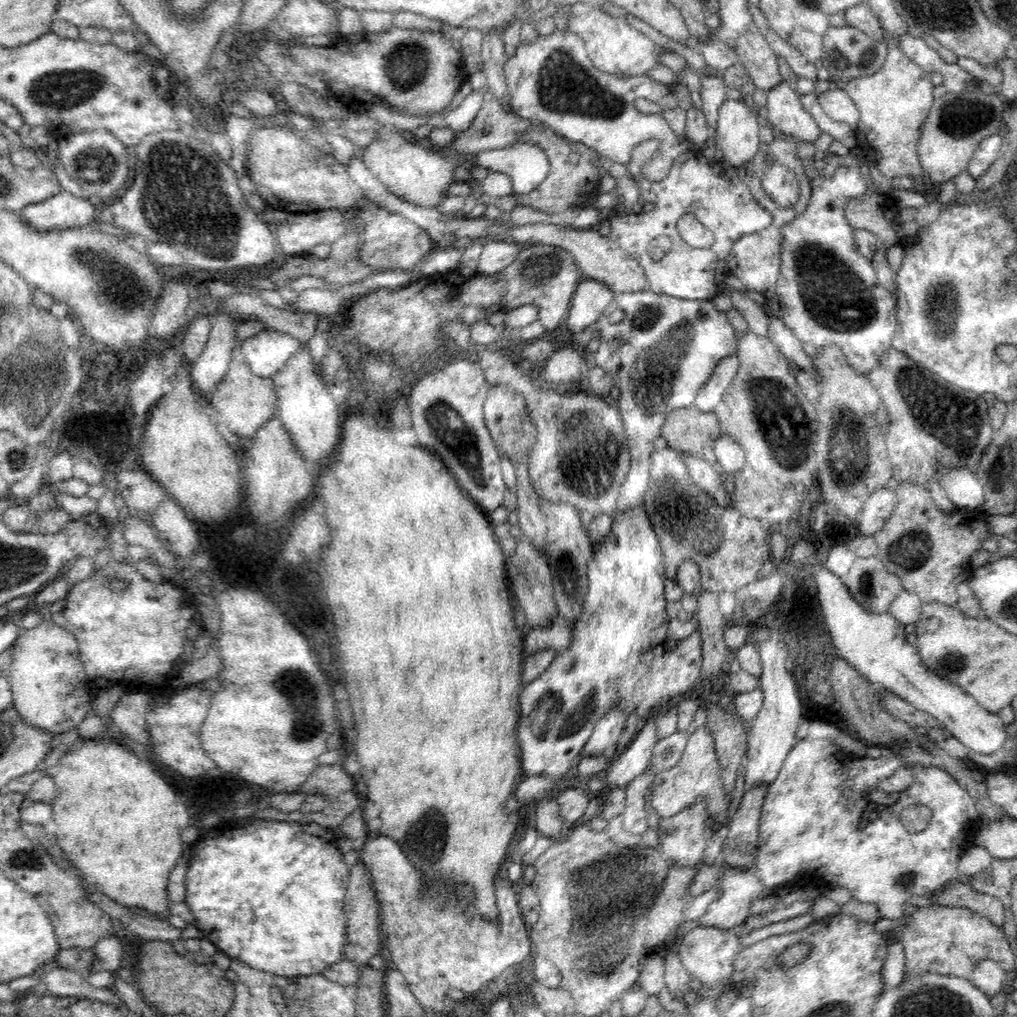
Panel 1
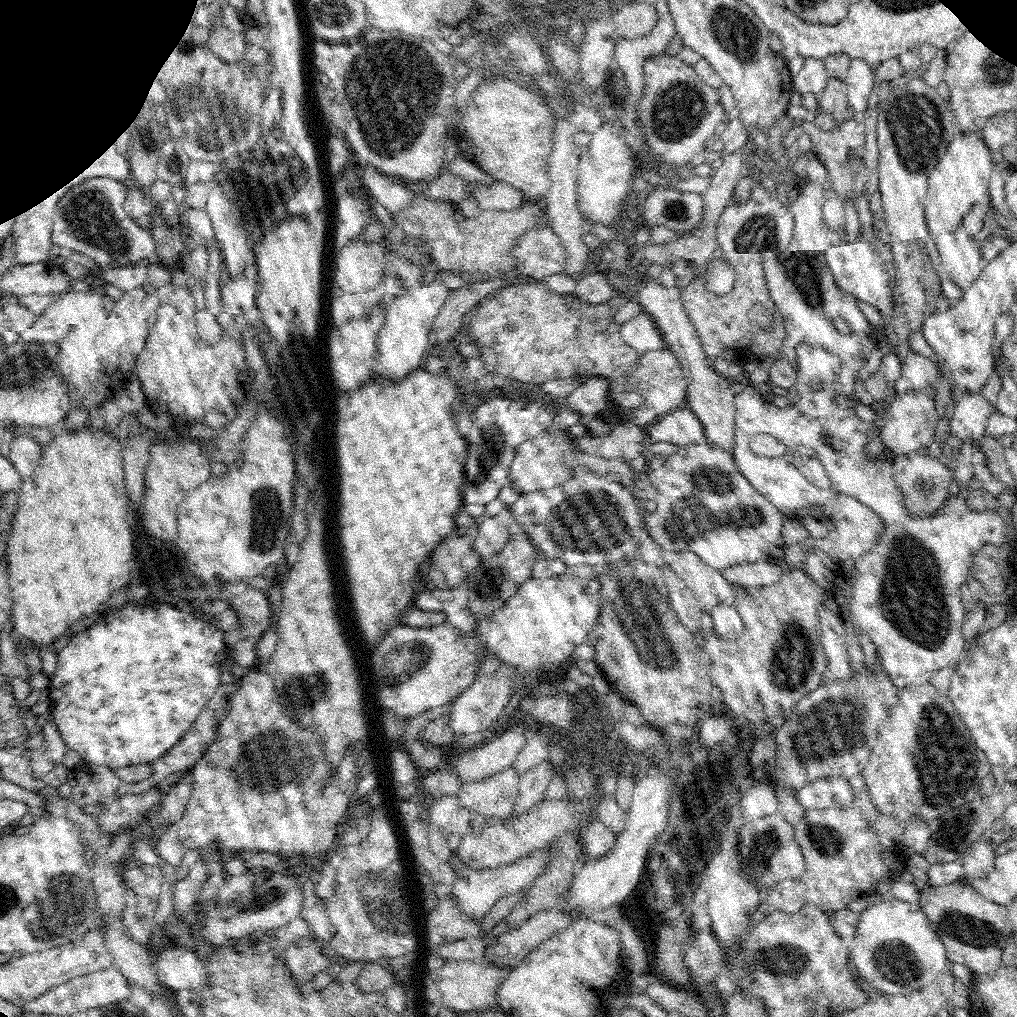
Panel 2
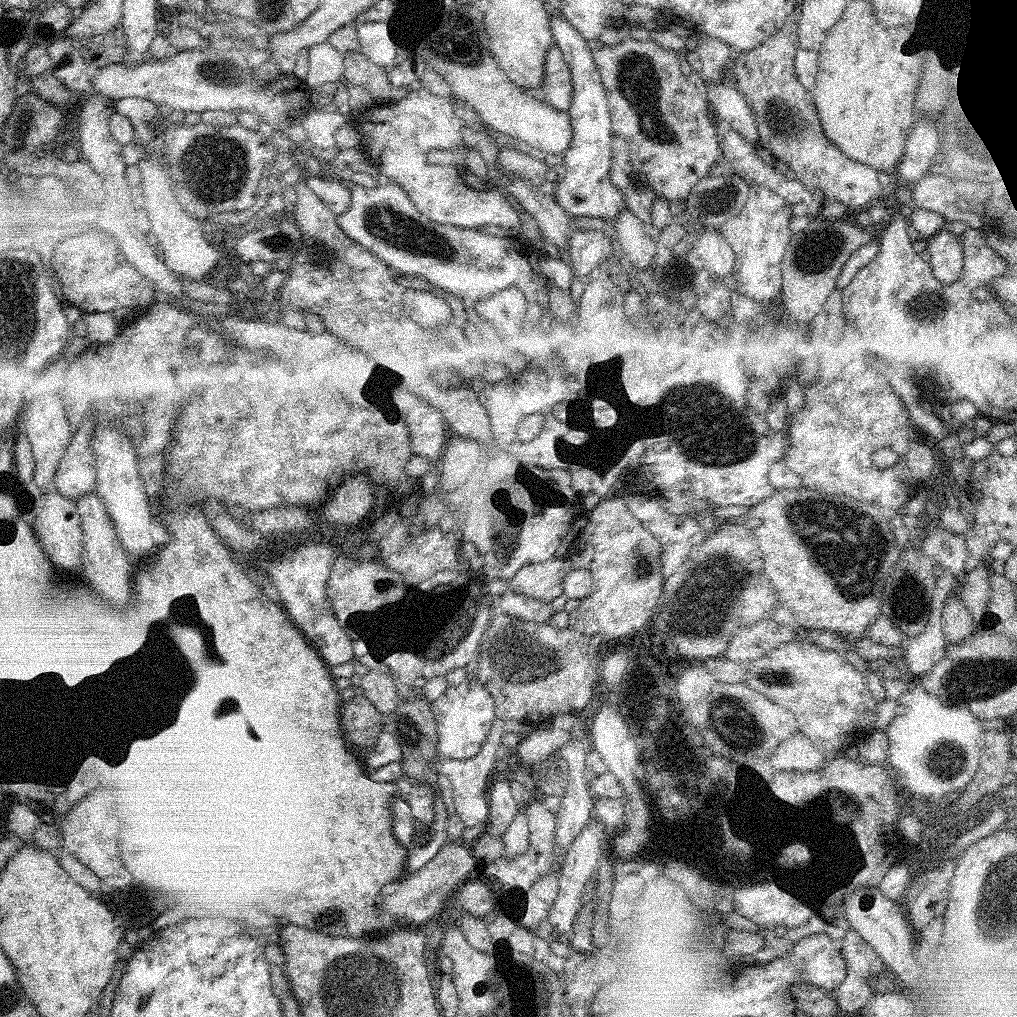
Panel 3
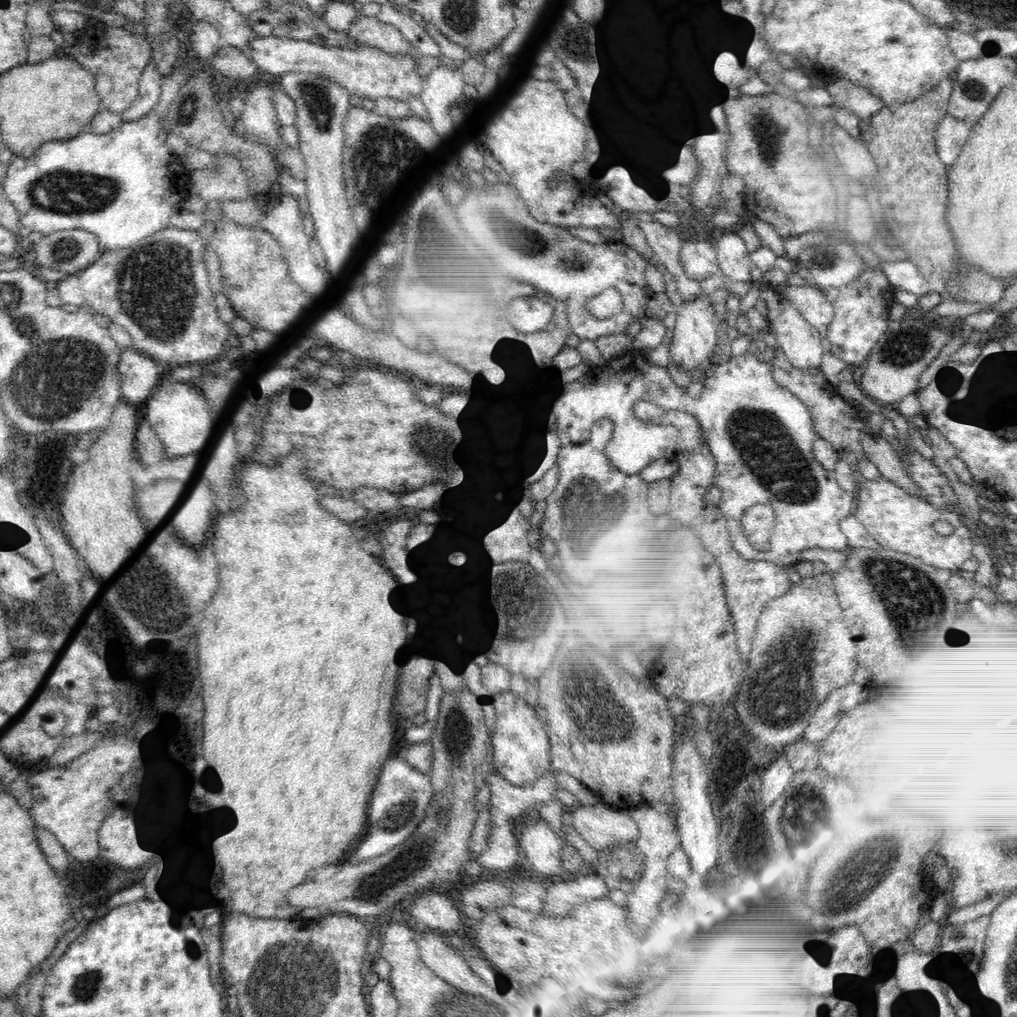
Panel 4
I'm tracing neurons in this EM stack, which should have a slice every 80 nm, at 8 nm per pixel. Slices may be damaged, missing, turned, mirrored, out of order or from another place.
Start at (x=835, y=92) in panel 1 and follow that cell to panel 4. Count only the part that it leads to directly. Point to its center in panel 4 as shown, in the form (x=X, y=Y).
(x=813, y=304)

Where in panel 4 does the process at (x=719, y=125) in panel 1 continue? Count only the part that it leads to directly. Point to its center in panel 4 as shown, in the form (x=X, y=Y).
(x=696, y=336)

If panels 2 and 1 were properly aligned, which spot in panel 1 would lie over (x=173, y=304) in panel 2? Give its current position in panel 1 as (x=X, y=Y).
(x=112, y=567)

